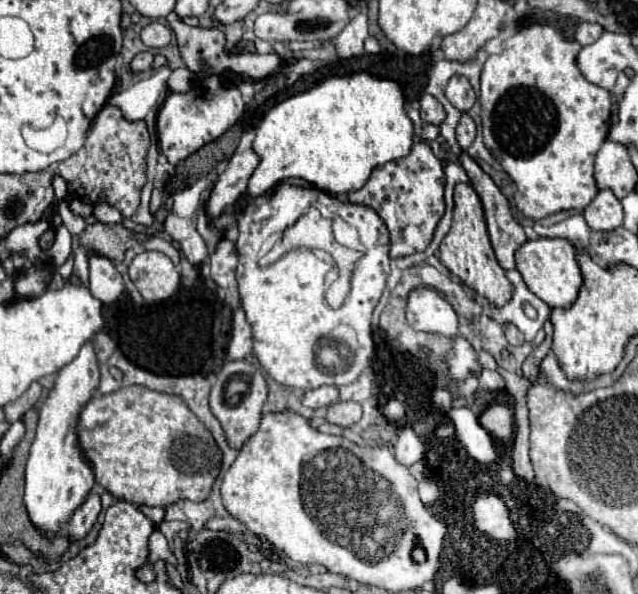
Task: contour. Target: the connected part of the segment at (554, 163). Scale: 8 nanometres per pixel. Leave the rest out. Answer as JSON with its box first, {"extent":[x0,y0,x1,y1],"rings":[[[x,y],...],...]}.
{"extent":[480,23,610,219],"rings":[[[534,23],[530,27],[520,29],[514,37],[506,39],[502,43],[502,53],[500,55],[490,55],[484,69],[482,69],[482,89],[480,89],[480,105],[482,105],[482,127],[484,127],[484,145],[488,147],[488,151],[502,163],[504,171],[514,179],[518,191],[514,195],[516,207],[522,215],[526,215],[528,219],[544,219],[548,215],[554,215],[558,211],[582,211],[598,193],[596,185],[594,185],[594,157],[600,149],[600,145],[606,141],[606,129],[610,129],[610,91],[602,89],[590,81],[584,79],[584,75],[580,73],[578,65],[576,65],[576,57],[580,53],[580,45],[576,41],[568,41],[562,37],[562,33],[550,25],[540,25]]]}

